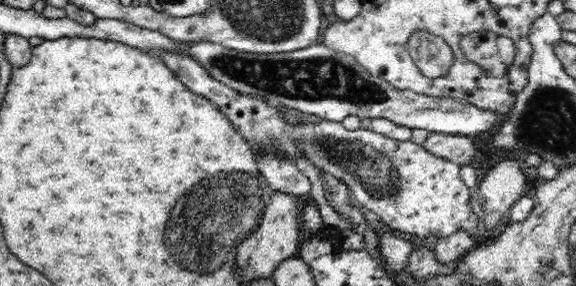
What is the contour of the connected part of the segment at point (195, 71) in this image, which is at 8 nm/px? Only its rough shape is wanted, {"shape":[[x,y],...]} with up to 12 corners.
{"shape":[[192,56],[157,57],[257,157],[307,159],[419,238],[464,231],[457,163],[360,126],[288,122]]}

